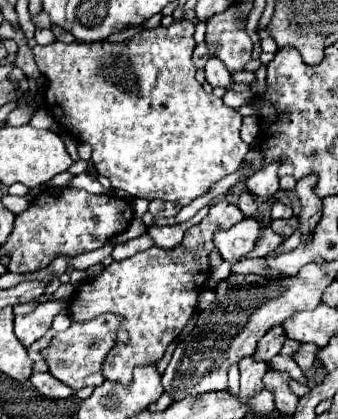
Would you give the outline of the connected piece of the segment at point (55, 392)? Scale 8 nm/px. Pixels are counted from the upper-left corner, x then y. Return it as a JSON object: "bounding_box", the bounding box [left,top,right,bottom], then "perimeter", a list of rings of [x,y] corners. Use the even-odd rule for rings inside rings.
{"bounding_box":[29,373,73,399],"perimeter":[[[33,373],[29,377],[29,381],[33,383],[33,387],[41,395],[45,395],[49,399],[65,399],[65,397],[69,397],[73,393],[73,389],[69,389],[67,385],[63,385],[61,381],[57,381],[51,373]]]}

